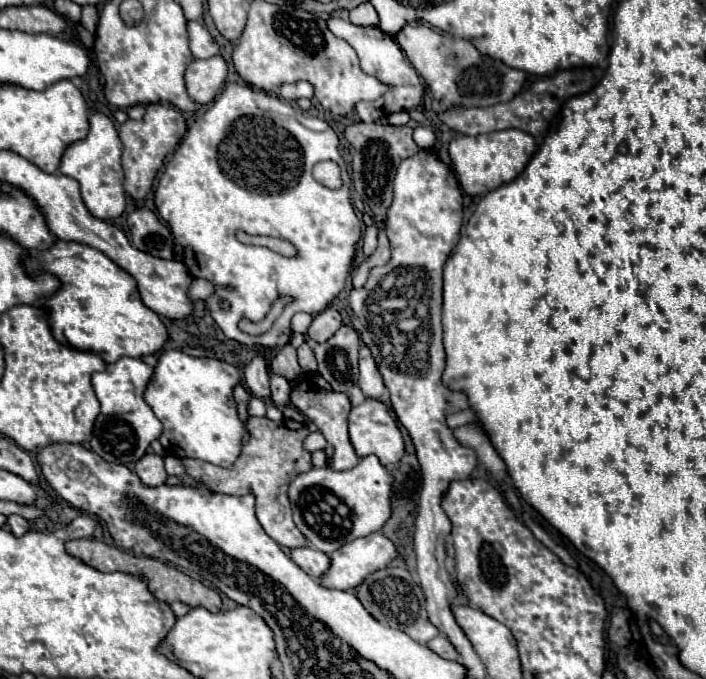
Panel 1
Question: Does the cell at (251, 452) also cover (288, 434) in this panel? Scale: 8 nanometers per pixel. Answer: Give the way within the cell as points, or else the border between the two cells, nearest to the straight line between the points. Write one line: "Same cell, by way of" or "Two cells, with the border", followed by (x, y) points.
Same cell, by way of (270, 452)

